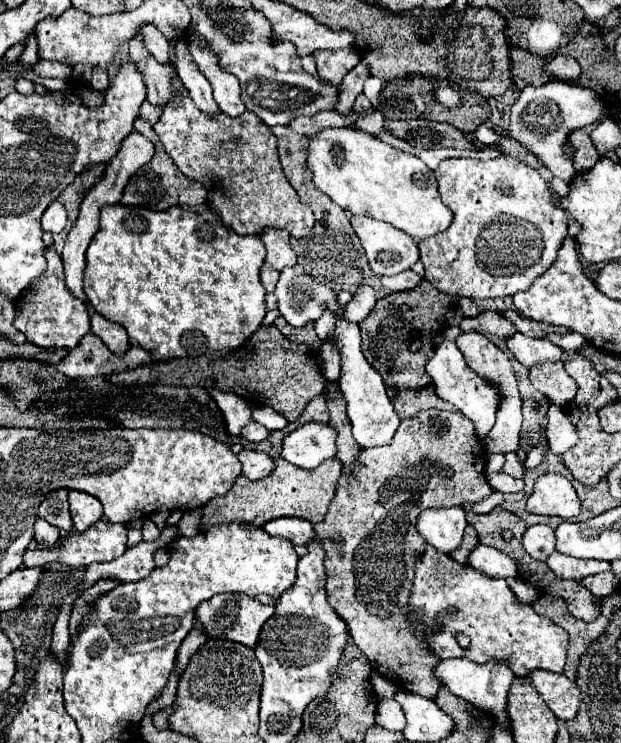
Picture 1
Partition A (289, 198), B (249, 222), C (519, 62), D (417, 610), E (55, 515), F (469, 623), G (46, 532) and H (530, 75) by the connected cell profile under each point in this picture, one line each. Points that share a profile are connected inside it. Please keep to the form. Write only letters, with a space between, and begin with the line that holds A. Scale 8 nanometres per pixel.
A B
C H
D F
E
G

